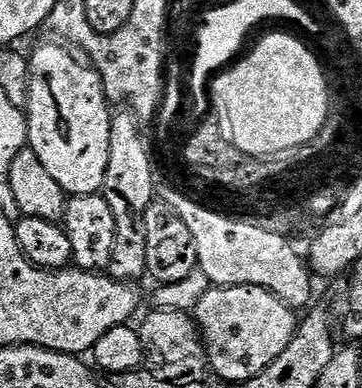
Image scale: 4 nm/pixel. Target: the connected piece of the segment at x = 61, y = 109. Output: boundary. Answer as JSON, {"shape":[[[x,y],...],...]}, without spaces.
{"shape":[[[47,42],[29,54],[30,78],[25,107],[27,146],[37,152],[42,166],[53,175],[57,184],[61,184],[68,196],[98,194],[103,189],[105,168],[109,168],[109,136],[113,110],[110,110],[112,107],[109,105],[107,93],[103,90],[101,76],[94,66],[84,61],[74,49],[55,42]]]}

